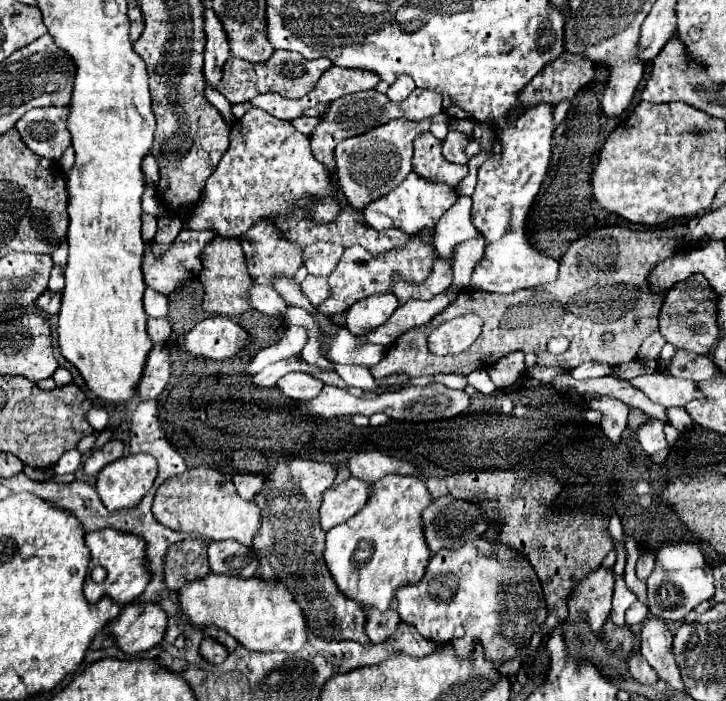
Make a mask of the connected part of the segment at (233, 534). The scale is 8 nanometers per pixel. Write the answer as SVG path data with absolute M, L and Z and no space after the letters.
M191 468L179 476L167 478L157 488L153 514L171 530L195 532L203 540L237 540L247 548L253 546L253 538L261 526L259 506L243 500L233 482L213 468Z

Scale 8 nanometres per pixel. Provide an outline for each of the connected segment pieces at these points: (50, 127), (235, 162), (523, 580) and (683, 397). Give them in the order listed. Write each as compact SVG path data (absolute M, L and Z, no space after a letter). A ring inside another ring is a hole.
M33 108L15 124L15 128L31 152L57 162L71 144L67 116L69 108Z
M251 108L241 120L233 124L231 144L225 156L221 158L215 172L209 176L201 198L197 200L193 212L189 214L185 228L189 230L205 230L215 228L219 236L239 238L249 230L249 226L257 218L281 218L285 226L285 234L289 240L297 244L313 244L313 242L333 242L341 246L361 244L371 254L383 254L395 248L401 248L409 242L409 234L401 230L383 230L373 232L361 224L361 216L355 208L345 204L345 198L339 194L341 216L333 224L313 224L307 218L307 208L295 206L301 194L311 196L329 196L335 192L335 180L323 166L315 160L309 148L309 138L301 132L295 132L291 124L273 118L265 110ZM259 128L259 130L255 130Z
M485 538L453 552L437 552L429 560L423 580L399 588L395 598L401 620L415 626L423 638L437 646L451 644L459 658L469 658L475 644L481 644L493 662L513 660L517 650L529 646L533 620L539 630L549 614L541 584L527 558Z
M653 372L653 374L631 378L629 384L633 388L641 390L649 400L653 400L657 404L663 404L667 408L685 406L687 402L691 402L695 398L705 400L705 396L701 396L701 392L697 392L695 382L663 376L661 372Z

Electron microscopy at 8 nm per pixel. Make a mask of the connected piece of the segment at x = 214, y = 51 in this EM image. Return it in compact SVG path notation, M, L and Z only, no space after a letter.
M209 6L205 8L205 40L205 78L211 86L217 86L217 80L221 78L221 64L225 64L231 52L221 22Z

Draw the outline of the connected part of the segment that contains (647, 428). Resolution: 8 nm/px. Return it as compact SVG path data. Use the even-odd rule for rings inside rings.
M649 420L647 424L643 424L639 430L637 430L637 440L643 448L645 454L655 454L663 448L667 448L667 440L665 440L665 434L663 434L663 422L659 420Z

